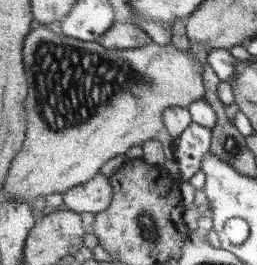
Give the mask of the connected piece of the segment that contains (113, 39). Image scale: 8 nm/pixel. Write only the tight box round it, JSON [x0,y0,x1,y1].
[99,19,153,50]

